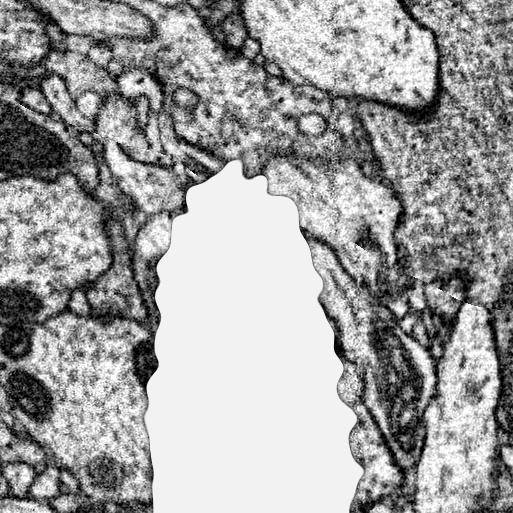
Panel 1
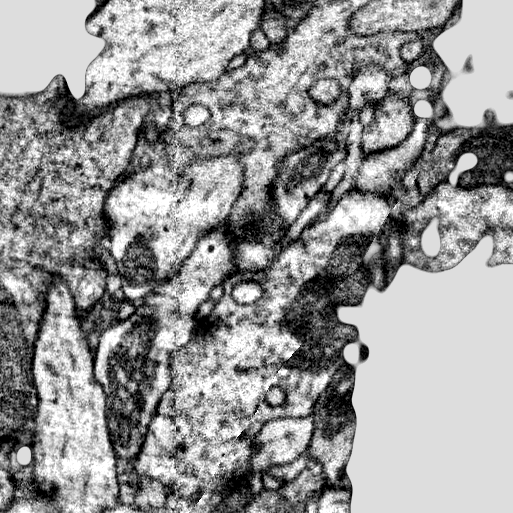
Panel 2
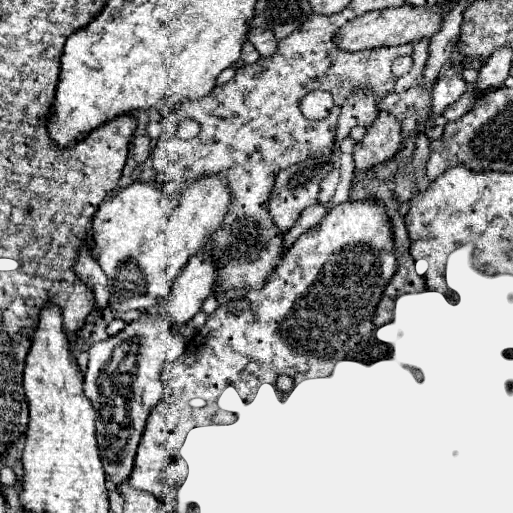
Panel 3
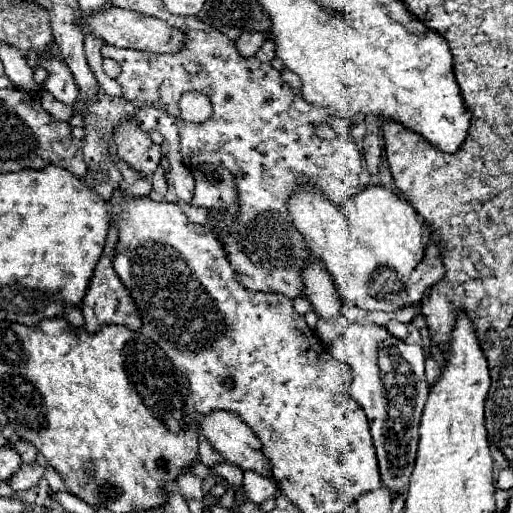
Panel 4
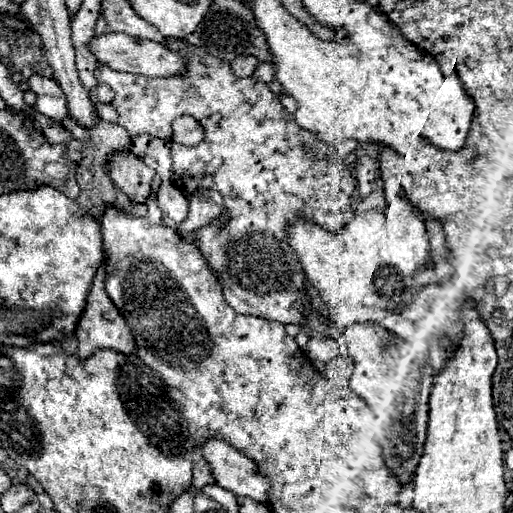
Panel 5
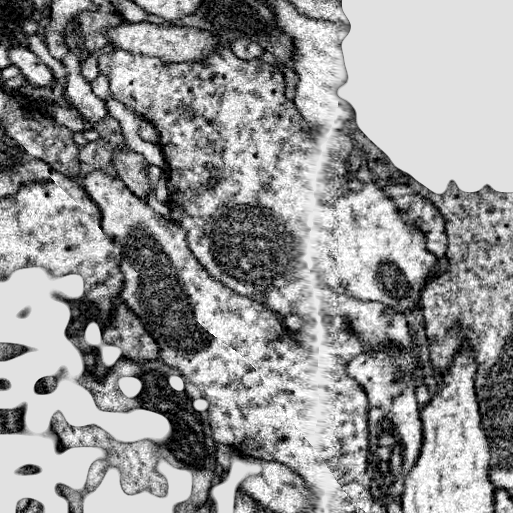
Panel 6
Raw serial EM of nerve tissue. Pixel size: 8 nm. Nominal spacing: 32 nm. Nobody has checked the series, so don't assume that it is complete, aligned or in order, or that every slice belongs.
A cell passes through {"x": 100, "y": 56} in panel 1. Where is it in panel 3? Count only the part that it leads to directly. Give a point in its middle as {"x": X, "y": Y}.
{"x": 401, "y": 66}

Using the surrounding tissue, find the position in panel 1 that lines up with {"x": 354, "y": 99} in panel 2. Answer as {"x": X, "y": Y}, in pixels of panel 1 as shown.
{"x": 155, "y": 107}

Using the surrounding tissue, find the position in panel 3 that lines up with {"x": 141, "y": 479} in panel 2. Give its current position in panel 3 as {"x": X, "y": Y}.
{"x": 132, "y": 491}

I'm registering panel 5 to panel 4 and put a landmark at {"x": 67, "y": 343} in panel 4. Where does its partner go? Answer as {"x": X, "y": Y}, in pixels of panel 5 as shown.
{"x": 60, "y": 365}

